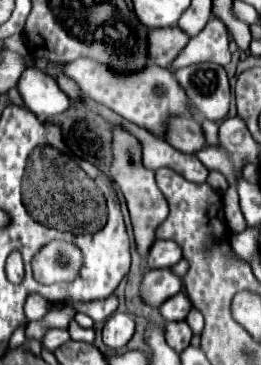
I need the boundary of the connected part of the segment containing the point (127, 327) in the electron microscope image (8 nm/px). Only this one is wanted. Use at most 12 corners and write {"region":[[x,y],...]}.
{"region":[[116,311],[102,331],[104,343],[122,349],[132,339],[132,315]]}

